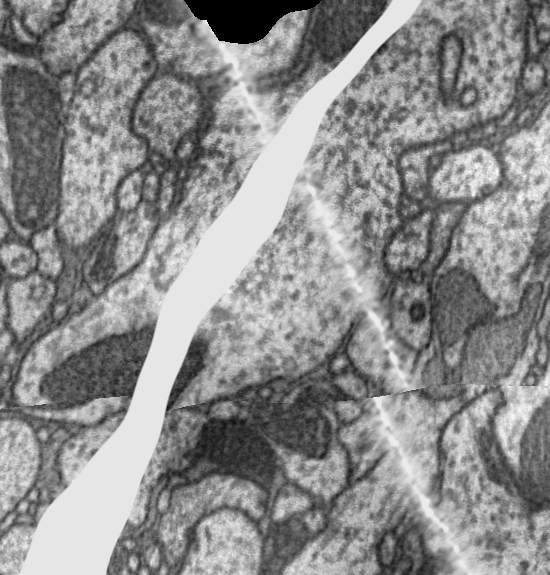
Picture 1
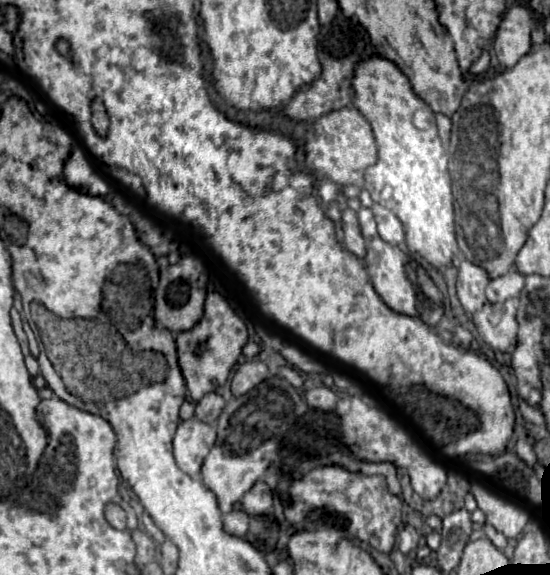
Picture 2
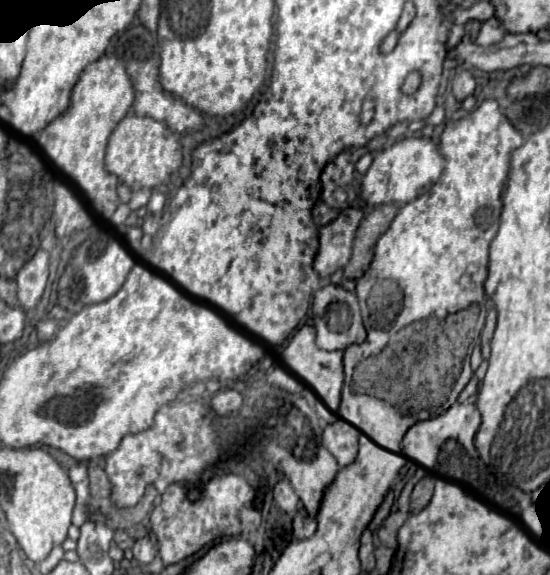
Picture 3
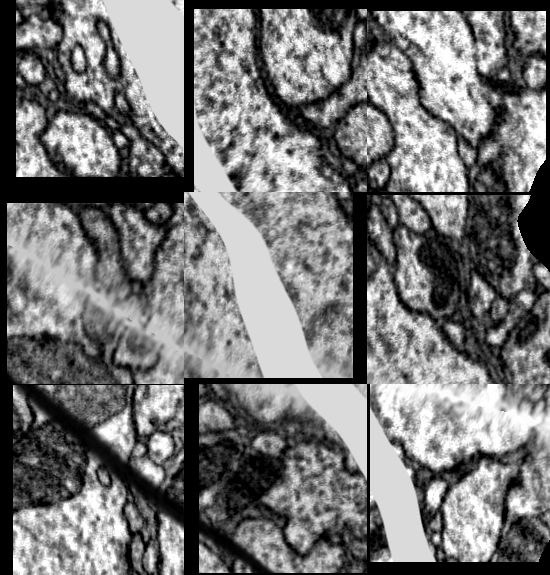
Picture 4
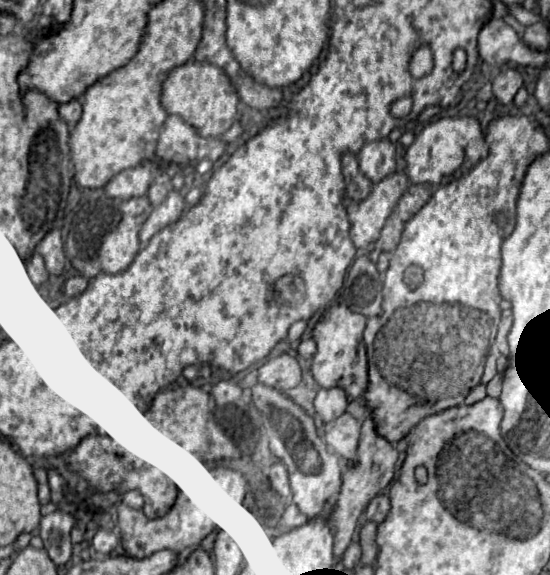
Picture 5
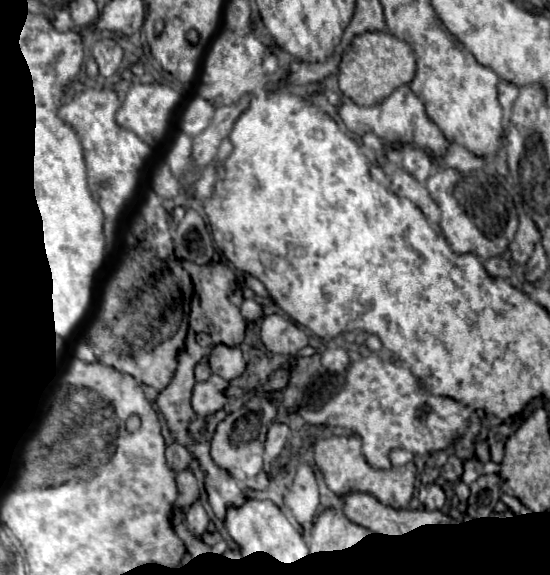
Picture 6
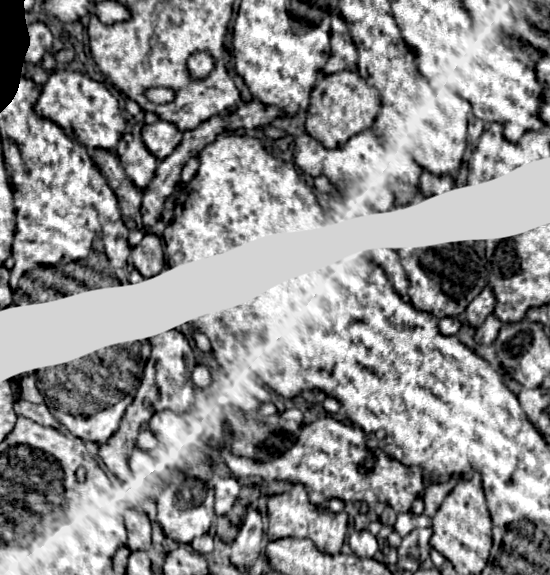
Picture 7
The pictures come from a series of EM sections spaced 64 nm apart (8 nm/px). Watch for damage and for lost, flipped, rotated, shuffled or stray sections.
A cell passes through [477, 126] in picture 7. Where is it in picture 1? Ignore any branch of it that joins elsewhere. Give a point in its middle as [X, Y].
[66, 81]

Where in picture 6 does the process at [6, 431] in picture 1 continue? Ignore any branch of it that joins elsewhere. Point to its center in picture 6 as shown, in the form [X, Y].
[529, 471]

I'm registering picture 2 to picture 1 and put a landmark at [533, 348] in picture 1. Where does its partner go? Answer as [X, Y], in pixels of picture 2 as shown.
[41, 355]

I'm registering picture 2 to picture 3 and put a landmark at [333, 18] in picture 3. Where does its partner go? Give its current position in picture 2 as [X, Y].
[137, 34]

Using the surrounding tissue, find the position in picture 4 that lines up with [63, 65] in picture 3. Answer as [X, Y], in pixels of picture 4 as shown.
[436, 65]

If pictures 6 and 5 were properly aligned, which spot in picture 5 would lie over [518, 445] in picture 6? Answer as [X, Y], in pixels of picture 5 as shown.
[21, 484]

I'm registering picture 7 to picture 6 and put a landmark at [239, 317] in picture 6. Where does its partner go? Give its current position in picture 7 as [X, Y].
[190, 384]

